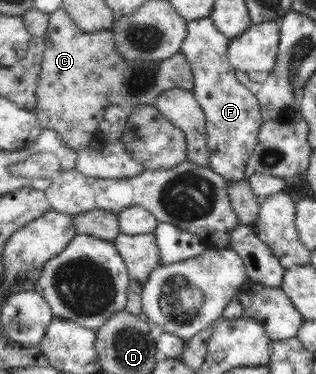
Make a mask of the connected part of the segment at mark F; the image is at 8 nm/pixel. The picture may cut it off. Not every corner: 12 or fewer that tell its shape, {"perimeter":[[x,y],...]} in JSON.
{"perimeter":[[210,17],[180,52],[205,112],[209,167],[245,179],[262,125]]}

